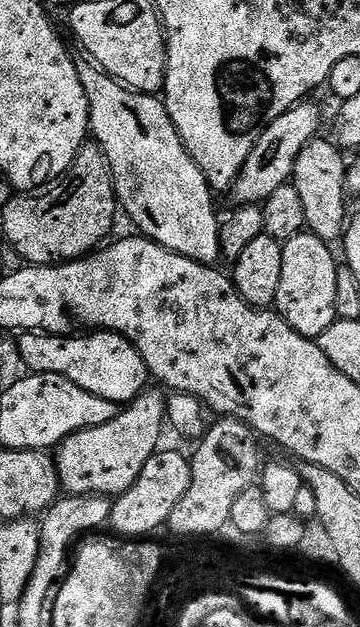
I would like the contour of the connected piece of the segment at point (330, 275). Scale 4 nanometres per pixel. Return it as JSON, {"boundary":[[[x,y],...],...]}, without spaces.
{"boundary":[[[304,233],[293,237],[283,244],[283,256],[281,257],[281,282],[277,285],[277,297],[275,298],[274,310],[285,320],[297,333],[301,333],[306,339],[318,340],[329,325],[336,321],[335,302],[337,301],[337,269],[340,264],[335,260],[332,248],[317,236]]]}

